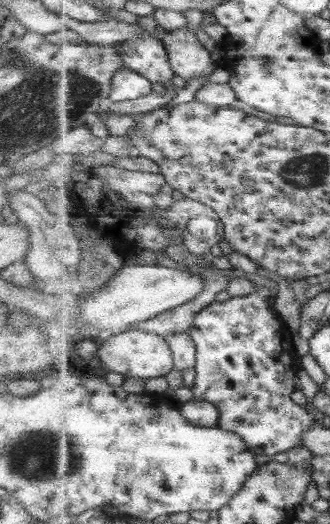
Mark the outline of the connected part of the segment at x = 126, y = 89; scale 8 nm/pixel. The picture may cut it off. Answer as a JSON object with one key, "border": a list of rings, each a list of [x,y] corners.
{"border":[[[125,67],[113,77],[112,82],[112,92],[108,97],[111,102],[135,100],[153,92],[149,79]]]}

